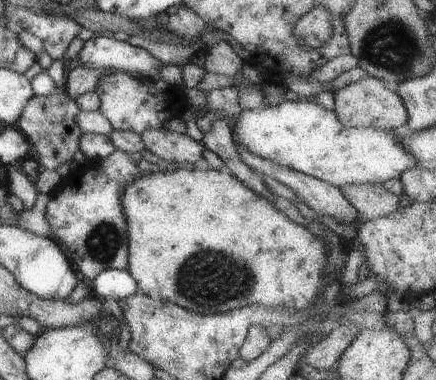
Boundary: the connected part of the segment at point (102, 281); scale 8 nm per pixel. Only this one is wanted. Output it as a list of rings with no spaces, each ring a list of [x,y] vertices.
[[[106,269],[100,271],[91,282],[91,295],[101,300],[112,298],[120,301],[122,298],[138,292],[136,281],[127,270]]]

